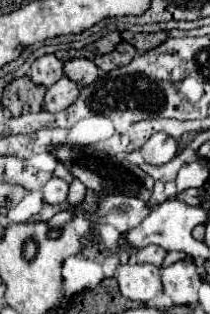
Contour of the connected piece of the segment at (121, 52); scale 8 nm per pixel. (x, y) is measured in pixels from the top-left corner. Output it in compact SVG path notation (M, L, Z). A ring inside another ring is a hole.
M121 41L119 45L115 45L115 49L113 49L111 53L107 53L107 55L97 55L97 57L93 59L93 63L95 63L101 71L113 71L113 69L117 69L117 67L121 67L121 65L127 65L135 55L137 55L137 51L133 49L133 45Z

